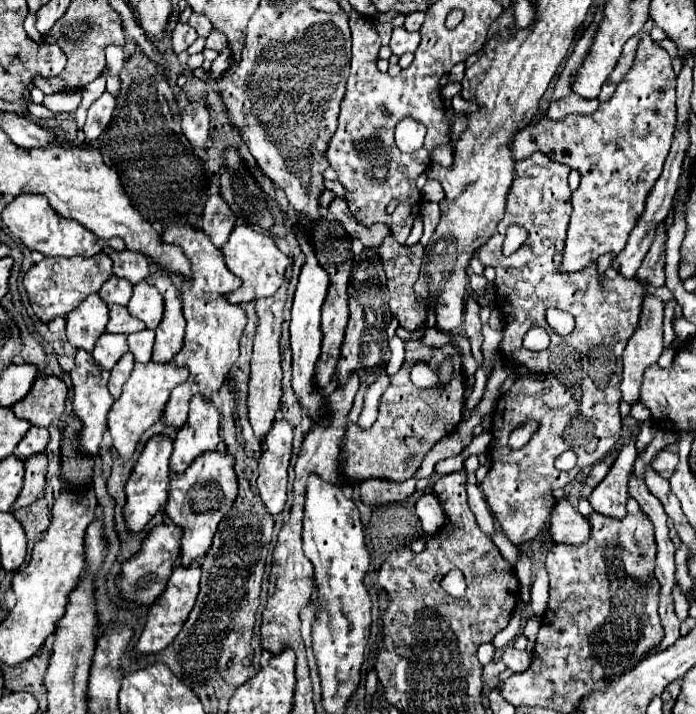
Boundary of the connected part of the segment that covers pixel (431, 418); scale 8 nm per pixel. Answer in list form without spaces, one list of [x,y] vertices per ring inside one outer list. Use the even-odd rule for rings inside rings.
[[[419,339],[405,341],[405,363],[399,369],[399,373],[389,377],[391,387],[387,387],[387,391],[381,395],[379,417],[373,423],[373,427],[367,431],[359,429],[353,423],[347,427],[347,433],[345,433],[347,441],[343,441],[343,455],[341,455],[341,459],[345,461],[341,465],[343,473],[357,479],[359,483],[367,479],[387,479],[387,481],[399,483],[409,477],[415,477],[421,467],[421,461],[433,449],[433,445],[457,427],[465,405],[463,403],[465,379],[463,379],[459,355],[455,353],[455,349],[451,345],[447,345],[445,349],[427,347]],[[445,349],[447,349],[445,355],[453,359],[453,379],[441,387],[425,387],[425,389],[415,387],[409,377],[411,367],[419,361],[425,361],[437,367],[437,363],[441,363],[439,355]]]

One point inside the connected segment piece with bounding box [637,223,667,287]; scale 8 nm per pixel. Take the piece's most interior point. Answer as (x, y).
(651, 273)

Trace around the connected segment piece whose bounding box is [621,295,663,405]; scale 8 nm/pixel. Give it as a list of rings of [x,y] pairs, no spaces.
[[[645,295],[643,297],[643,307],[641,307],[641,317],[635,333],[627,341],[627,347],[623,351],[623,381],[621,381],[621,393],[627,403],[637,403],[641,383],[643,383],[643,371],[657,363],[659,355],[663,351],[663,301],[655,295]]]

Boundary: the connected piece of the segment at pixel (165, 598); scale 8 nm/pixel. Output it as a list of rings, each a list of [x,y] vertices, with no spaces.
[[[193,561],[191,567],[175,567],[169,583],[167,583],[167,589],[163,591],[163,595],[159,597],[159,601],[155,601],[151,607],[149,607],[149,615],[147,615],[147,625],[137,641],[137,647],[135,647],[135,655],[141,657],[141,655],[153,655],[153,653],[159,653],[163,649],[167,649],[175,637],[179,635],[183,623],[187,621],[193,605],[195,605],[195,599],[197,599],[197,593],[199,593],[199,577],[201,577],[201,567]]]

